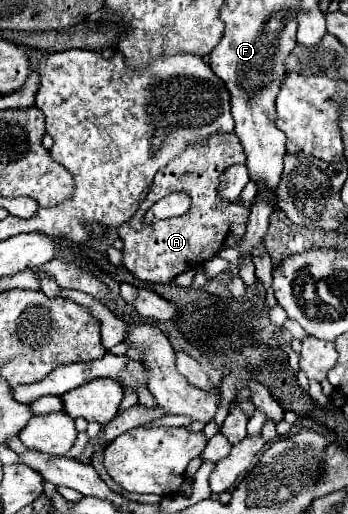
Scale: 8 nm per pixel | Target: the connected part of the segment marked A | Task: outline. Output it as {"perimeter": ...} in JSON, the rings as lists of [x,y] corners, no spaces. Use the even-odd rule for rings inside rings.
{"perimeter":[[[220,133],[208,137],[204,143],[196,143],[188,147],[184,153],[180,153],[172,163],[162,167],[156,177],[150,193],[138,207],[138,211],[118,227],[118,237],[124,243],[122,249],[122,263],[124,267],[134,273],[142,281],[150,283],[170,283],[176,275],[194,269],[198,263],[204,263],[212,259],[220,247],[224,245],[224,237],[228,235],[230,227],[234,223],[246,223],[248,215],[240,215],[242,207],[234,205],[230,201],[224,201],[218,197],[218,177],[224,169],[246,163],[244,149],[240,147],[240,139],[236,139],[236,133]],[[172,191],[186,191],[192,199],[190,209],[182,217],[170,217],[160,219],[154,223],[144,223],[146,211],[166,197]]]}

